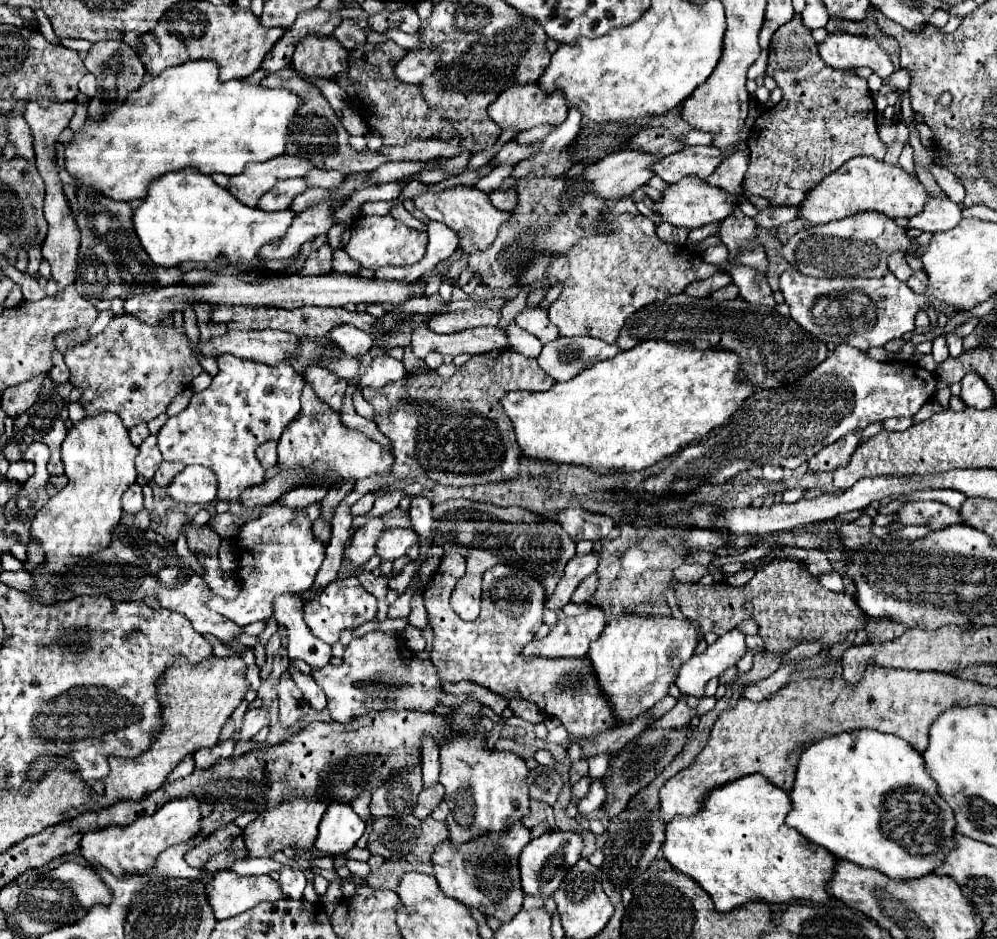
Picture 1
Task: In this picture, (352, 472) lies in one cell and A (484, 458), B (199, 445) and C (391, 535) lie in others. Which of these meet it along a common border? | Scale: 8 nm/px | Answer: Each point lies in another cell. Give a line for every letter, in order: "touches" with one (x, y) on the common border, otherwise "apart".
A: touches (393, 464)
B: touches (299, 412)
C: apart

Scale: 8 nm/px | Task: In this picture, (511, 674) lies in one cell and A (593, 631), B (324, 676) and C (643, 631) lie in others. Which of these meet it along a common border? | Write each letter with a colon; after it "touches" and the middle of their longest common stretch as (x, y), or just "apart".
A: touches (545, 658)
B: touches (435, 669)
C: touches (601, 691)

